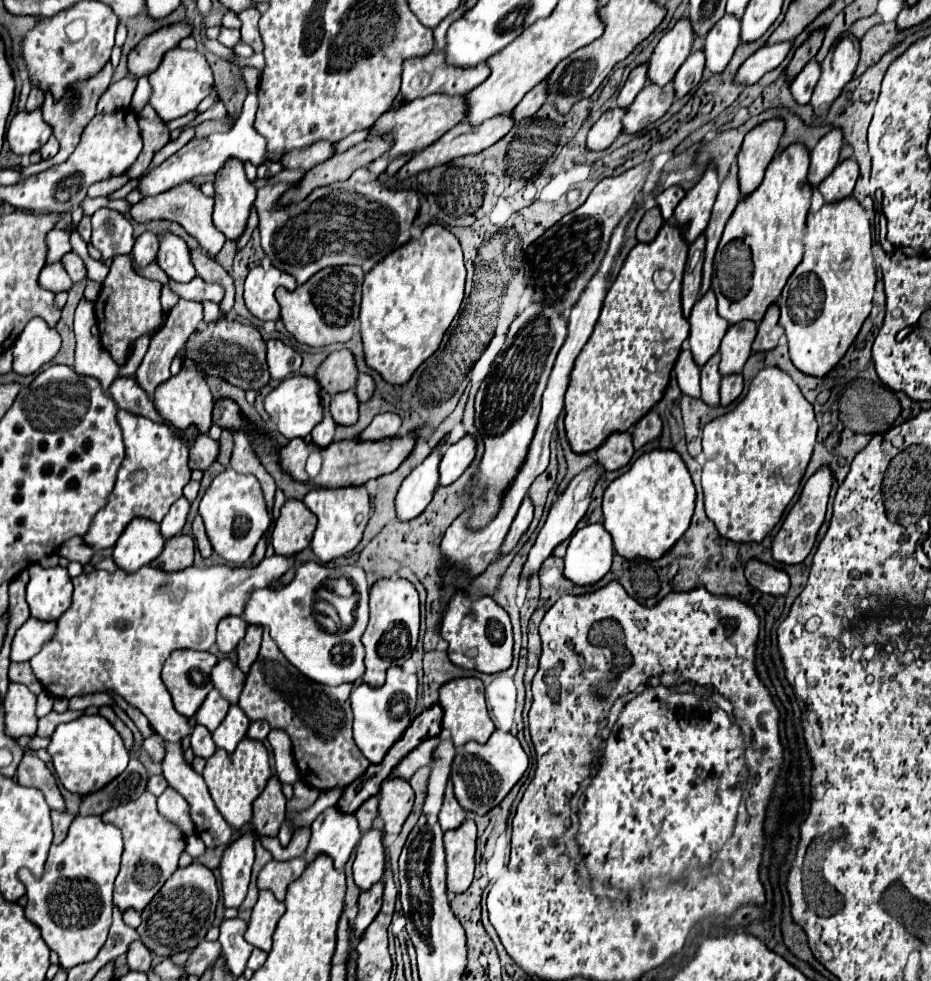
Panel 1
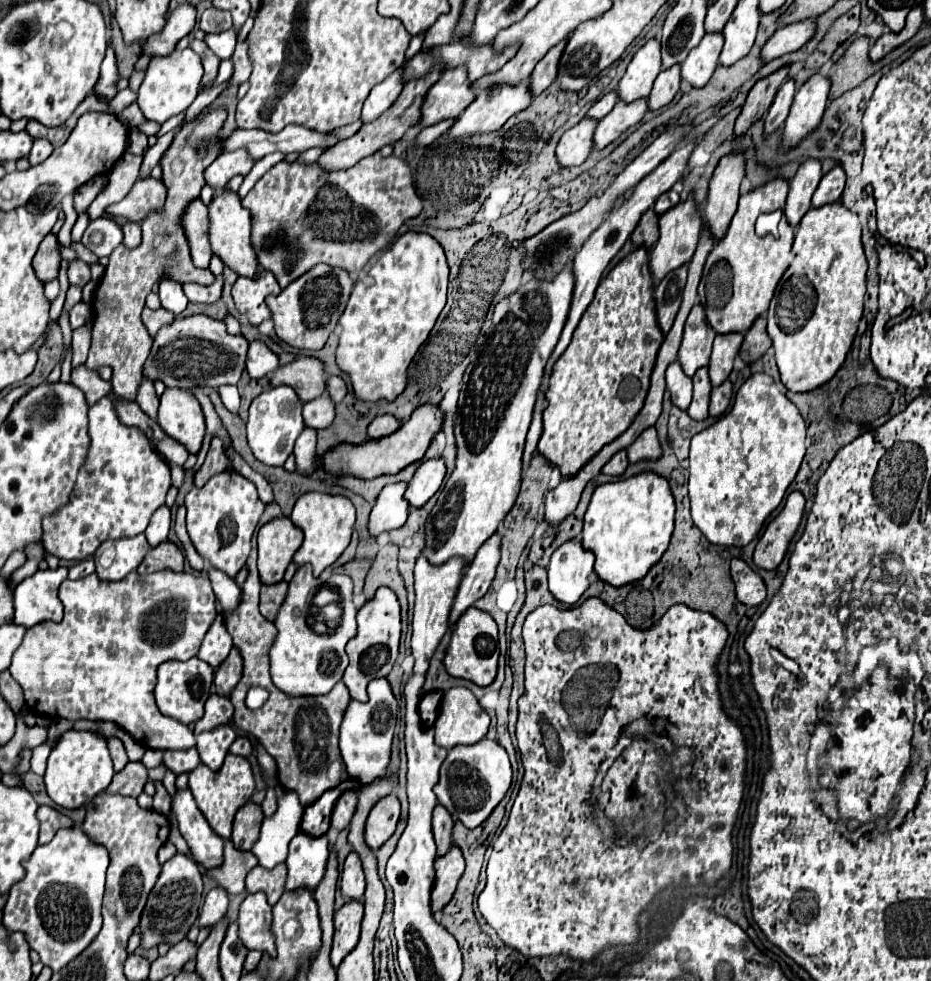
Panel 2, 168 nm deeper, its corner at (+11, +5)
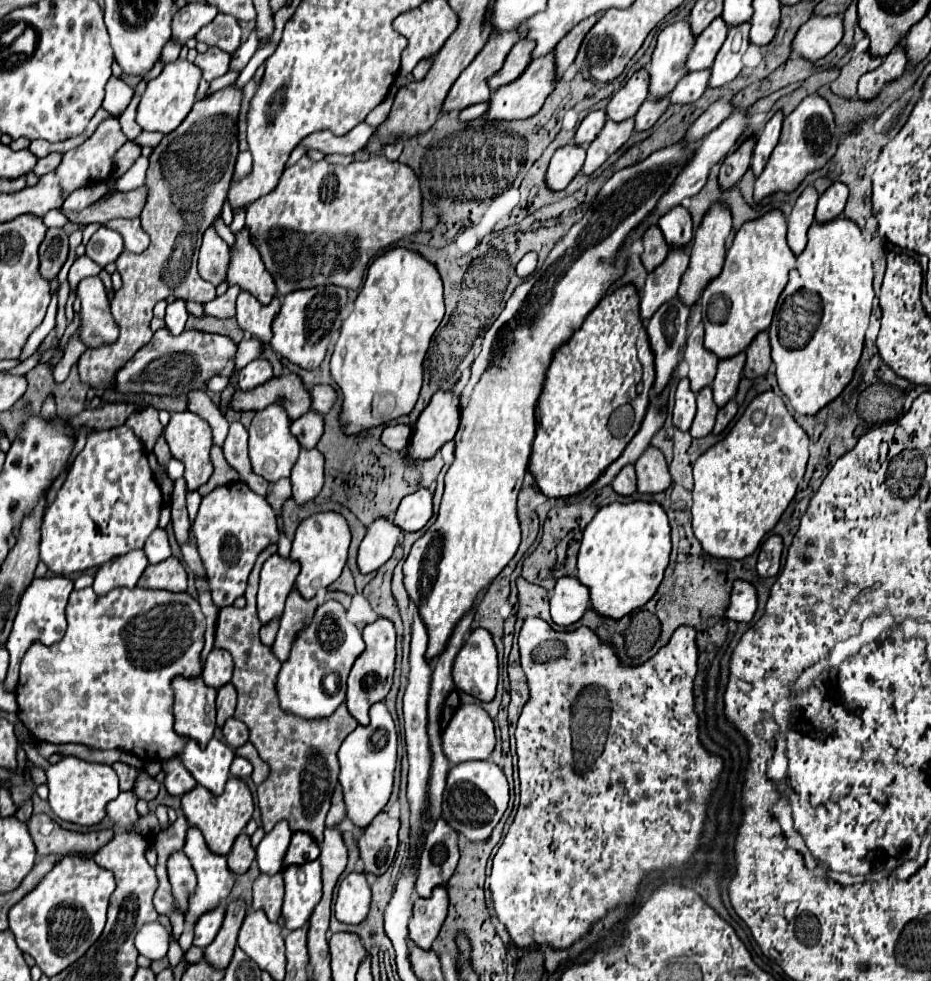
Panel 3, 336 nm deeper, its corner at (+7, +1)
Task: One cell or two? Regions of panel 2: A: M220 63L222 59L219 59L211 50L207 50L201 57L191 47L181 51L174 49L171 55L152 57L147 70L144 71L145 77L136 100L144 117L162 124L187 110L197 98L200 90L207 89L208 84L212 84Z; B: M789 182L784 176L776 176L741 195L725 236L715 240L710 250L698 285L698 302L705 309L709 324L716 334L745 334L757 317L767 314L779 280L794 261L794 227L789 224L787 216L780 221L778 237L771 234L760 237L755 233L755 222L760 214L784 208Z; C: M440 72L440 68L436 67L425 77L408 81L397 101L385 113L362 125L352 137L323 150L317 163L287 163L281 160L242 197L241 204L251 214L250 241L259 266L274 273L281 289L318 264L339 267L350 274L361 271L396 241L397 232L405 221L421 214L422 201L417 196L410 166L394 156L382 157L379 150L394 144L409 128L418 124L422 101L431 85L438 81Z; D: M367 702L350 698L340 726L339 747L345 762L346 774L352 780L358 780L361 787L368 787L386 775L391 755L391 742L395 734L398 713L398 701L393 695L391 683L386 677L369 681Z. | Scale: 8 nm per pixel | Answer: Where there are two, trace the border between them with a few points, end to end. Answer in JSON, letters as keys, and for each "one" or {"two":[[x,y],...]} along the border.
{"A":{"two":[[202,57],[201,67],[203,74],[199,85],[200,89]]},"B":"one","C":{"two":[[378,152],[373,152],[361,158],[355,164],[337,170],[321,169],[317,163]]},"D":"one"}

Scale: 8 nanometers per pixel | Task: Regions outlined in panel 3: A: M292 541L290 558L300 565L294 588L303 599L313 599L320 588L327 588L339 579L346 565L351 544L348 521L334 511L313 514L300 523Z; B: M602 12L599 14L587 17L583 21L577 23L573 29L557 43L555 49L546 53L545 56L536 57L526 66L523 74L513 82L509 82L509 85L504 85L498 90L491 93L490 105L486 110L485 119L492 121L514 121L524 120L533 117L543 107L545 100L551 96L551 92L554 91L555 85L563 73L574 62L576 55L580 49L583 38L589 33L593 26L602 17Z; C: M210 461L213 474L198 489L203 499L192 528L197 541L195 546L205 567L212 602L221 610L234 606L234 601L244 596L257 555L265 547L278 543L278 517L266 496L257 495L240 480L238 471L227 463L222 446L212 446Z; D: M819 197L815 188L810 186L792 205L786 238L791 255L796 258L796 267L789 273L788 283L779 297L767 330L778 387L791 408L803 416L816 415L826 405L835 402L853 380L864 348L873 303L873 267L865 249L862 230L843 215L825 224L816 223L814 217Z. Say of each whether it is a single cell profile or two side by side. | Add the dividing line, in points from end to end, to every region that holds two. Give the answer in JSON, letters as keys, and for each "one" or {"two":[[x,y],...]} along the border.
{"A":"one","B":{"two":[[554,50],[555,78],[557,80]]},"C":{"two":[[240,480],[217,486],[202,497]]},"D":{"two":[[814,221],[807,229],[807,241],[804,249],[795,257]]}}

